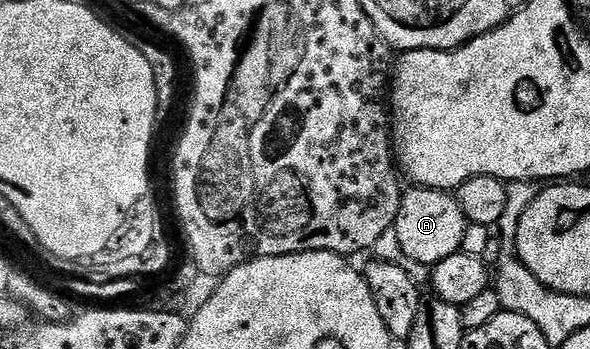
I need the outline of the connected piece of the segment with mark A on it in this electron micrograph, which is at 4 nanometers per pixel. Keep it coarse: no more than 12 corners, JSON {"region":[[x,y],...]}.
{"region":[[404,190],[393,229],[405,257],[428,265],[462,248],[454,194]]}

